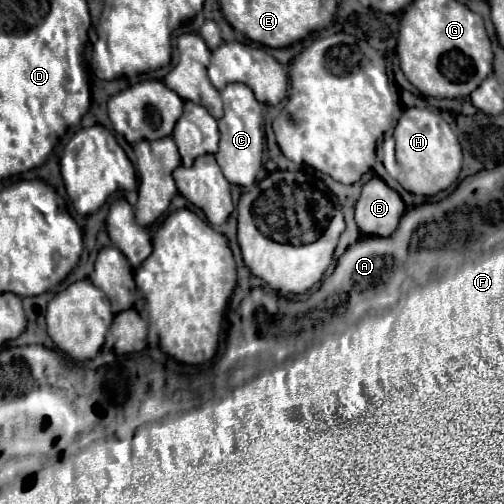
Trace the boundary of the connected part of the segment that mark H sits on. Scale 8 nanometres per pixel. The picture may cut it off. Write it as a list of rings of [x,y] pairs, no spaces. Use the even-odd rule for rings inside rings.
[[[405,109],[397,127],[395,127],[395,141],[397,141],[397,163],[403,171],[403,187],[415,195],[437,195],[439,191],[453,185],[461,171],[461,145],[457,135],[449,127],[449,123],[435,111],[429,109]]]

